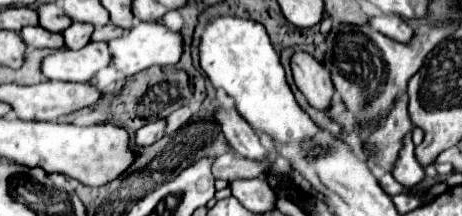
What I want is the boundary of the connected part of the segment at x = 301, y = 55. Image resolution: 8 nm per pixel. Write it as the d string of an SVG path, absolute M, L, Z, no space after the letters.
M294 52L290 68L294 74L294 84L308 98L308 102L314 108L326 110L334 94L330 72L308 52Z

